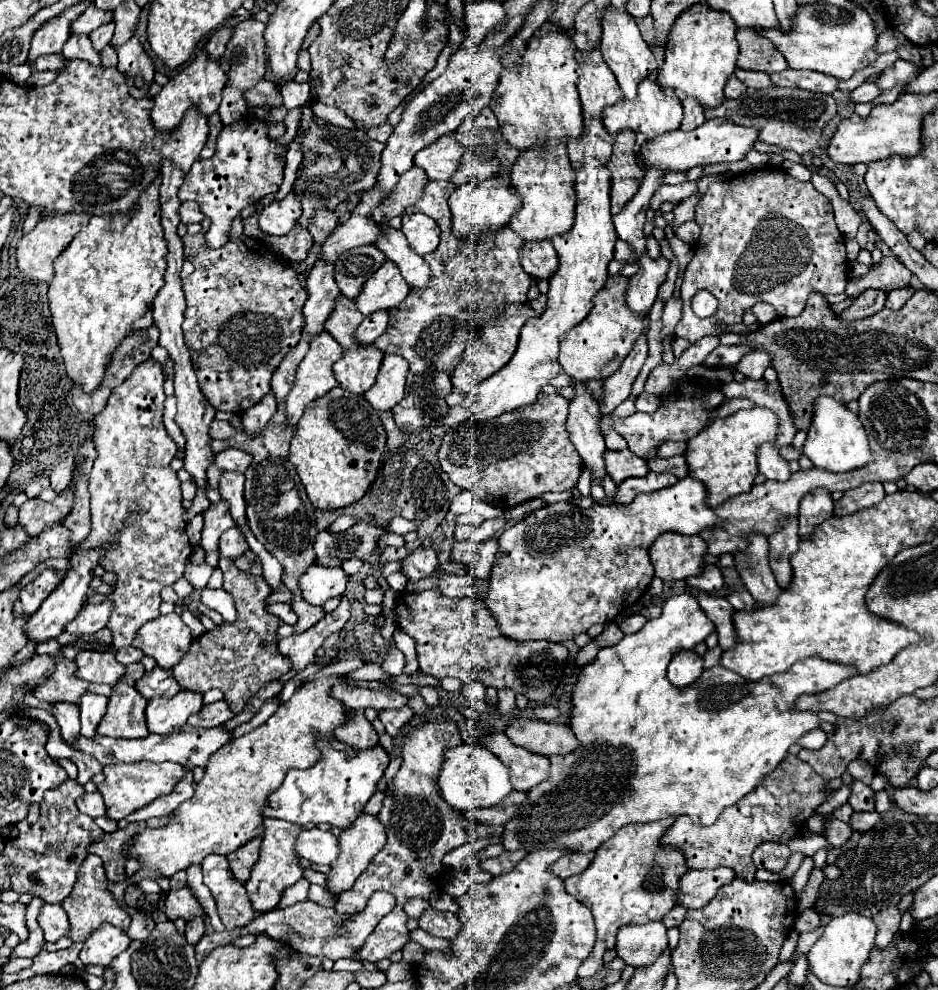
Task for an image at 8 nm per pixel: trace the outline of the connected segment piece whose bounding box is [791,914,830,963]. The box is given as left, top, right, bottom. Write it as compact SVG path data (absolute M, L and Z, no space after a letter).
M821 914L821 915L819 915L819 917L821 918L821 926L819 928L817 928L816 930L814 930L812 932L808 932L806 934L803 934L803 933L799 934L796 951L791 957L791 961L793 963L800 955L807 954L807 952L810 950L811 946L813 946L813 944L820 938L825 926L827 925L827 923L830 920L830 917L825 916L825 914Z

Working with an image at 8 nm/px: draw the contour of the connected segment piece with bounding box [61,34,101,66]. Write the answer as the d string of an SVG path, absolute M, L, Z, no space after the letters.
M71 34L69 40L67 40L67 44L63 46L61 54L67 56L67 60L81 58L81 60L89 60L91 64L101 66L101 58L99 58L99 54L93 50L91 40L89 40L89 36L85 36L85 34Z

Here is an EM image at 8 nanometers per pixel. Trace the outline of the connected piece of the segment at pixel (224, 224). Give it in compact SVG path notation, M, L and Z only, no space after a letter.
M303 106L289 110L285 116L285 134L279 140L271 140L267 134L267 124L255 114L245 114L241 120L225 126L217 138L217 150L209 160L195 160L193 168L185 174L179 188L179 200L193 200L199 204L201 214L211 220L211 230L207 232L209 246L221 248L227 240L231 220L247 204L255 204L261 198L275 194L283 182L285 152L297 134L297 122L301 120Z

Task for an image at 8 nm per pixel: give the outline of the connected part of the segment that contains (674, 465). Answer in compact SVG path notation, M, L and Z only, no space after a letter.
M673 456L673 458L653 458L653 460L647 462L647 466L649 466L649 470L653 470L653 472L669 472L669 474L677 476L679 480L685 478L685 476L689 474L683 456Z

